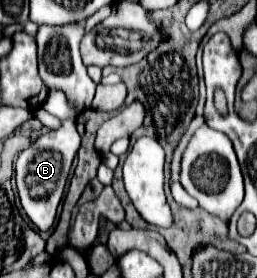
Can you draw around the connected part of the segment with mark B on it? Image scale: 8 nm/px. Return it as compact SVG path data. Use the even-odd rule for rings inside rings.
M64 121L60 129L44 133L16 159L16 183L18 183L20 203L38 231L48 231L54 223L56 209L58 203L62 201L72 162L78 149L80 149L80 135L76 131L76 125L74 121L72 123ZM30 193L36 193L36 197L32 197Z

